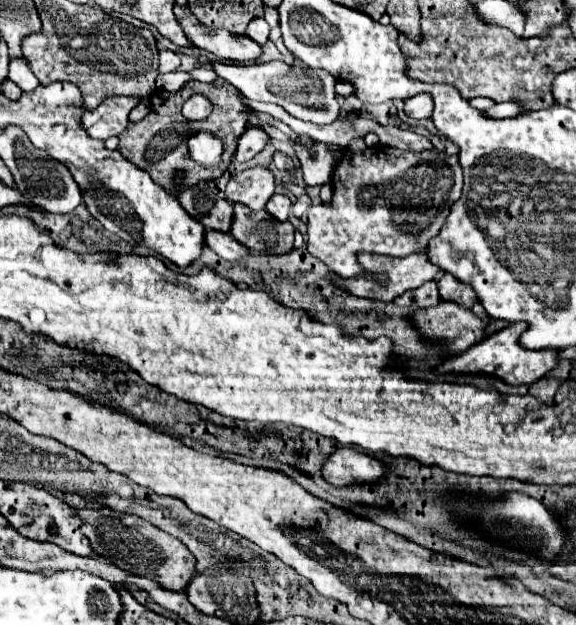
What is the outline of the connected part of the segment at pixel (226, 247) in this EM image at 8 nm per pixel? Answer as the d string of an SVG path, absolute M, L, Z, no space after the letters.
M205 230L205 244L221 258L225 260L239 260L245 254L249 254L249 250L239 244L231 234L221 234L219 230Z

